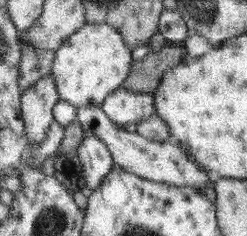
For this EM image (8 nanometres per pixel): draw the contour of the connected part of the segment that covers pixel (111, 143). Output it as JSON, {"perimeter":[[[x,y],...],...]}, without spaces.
{"perimeter":[[[89,106],[77,108],[76,122],[79,122],[83,132],[93,131],[100,136],[112,152],[114,162],[121,165],[125,170],[153,180],[155,182],[166,182],[185,188],[187,186],[203,192],[205,186],[209,184],[209,174],[202,169],[195,160],[176,141],[167,140],[165,142],[152,141],[145,138],[134,128],[124,128],[113,122],[106,116],[101,107]]]}

